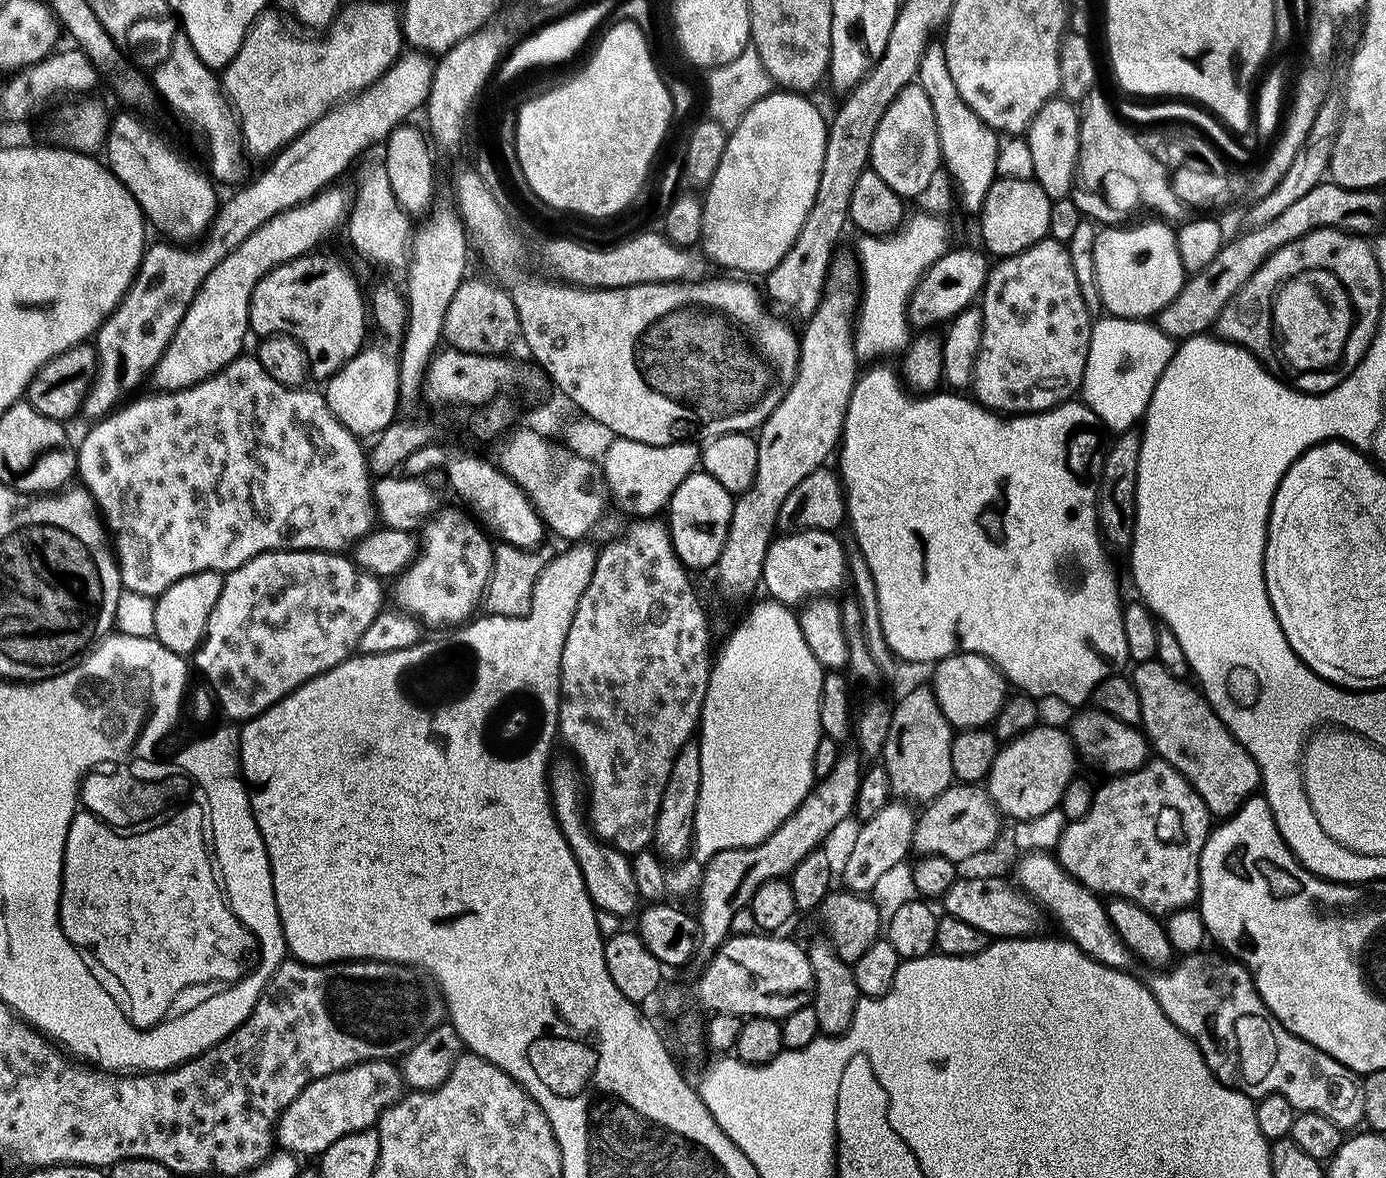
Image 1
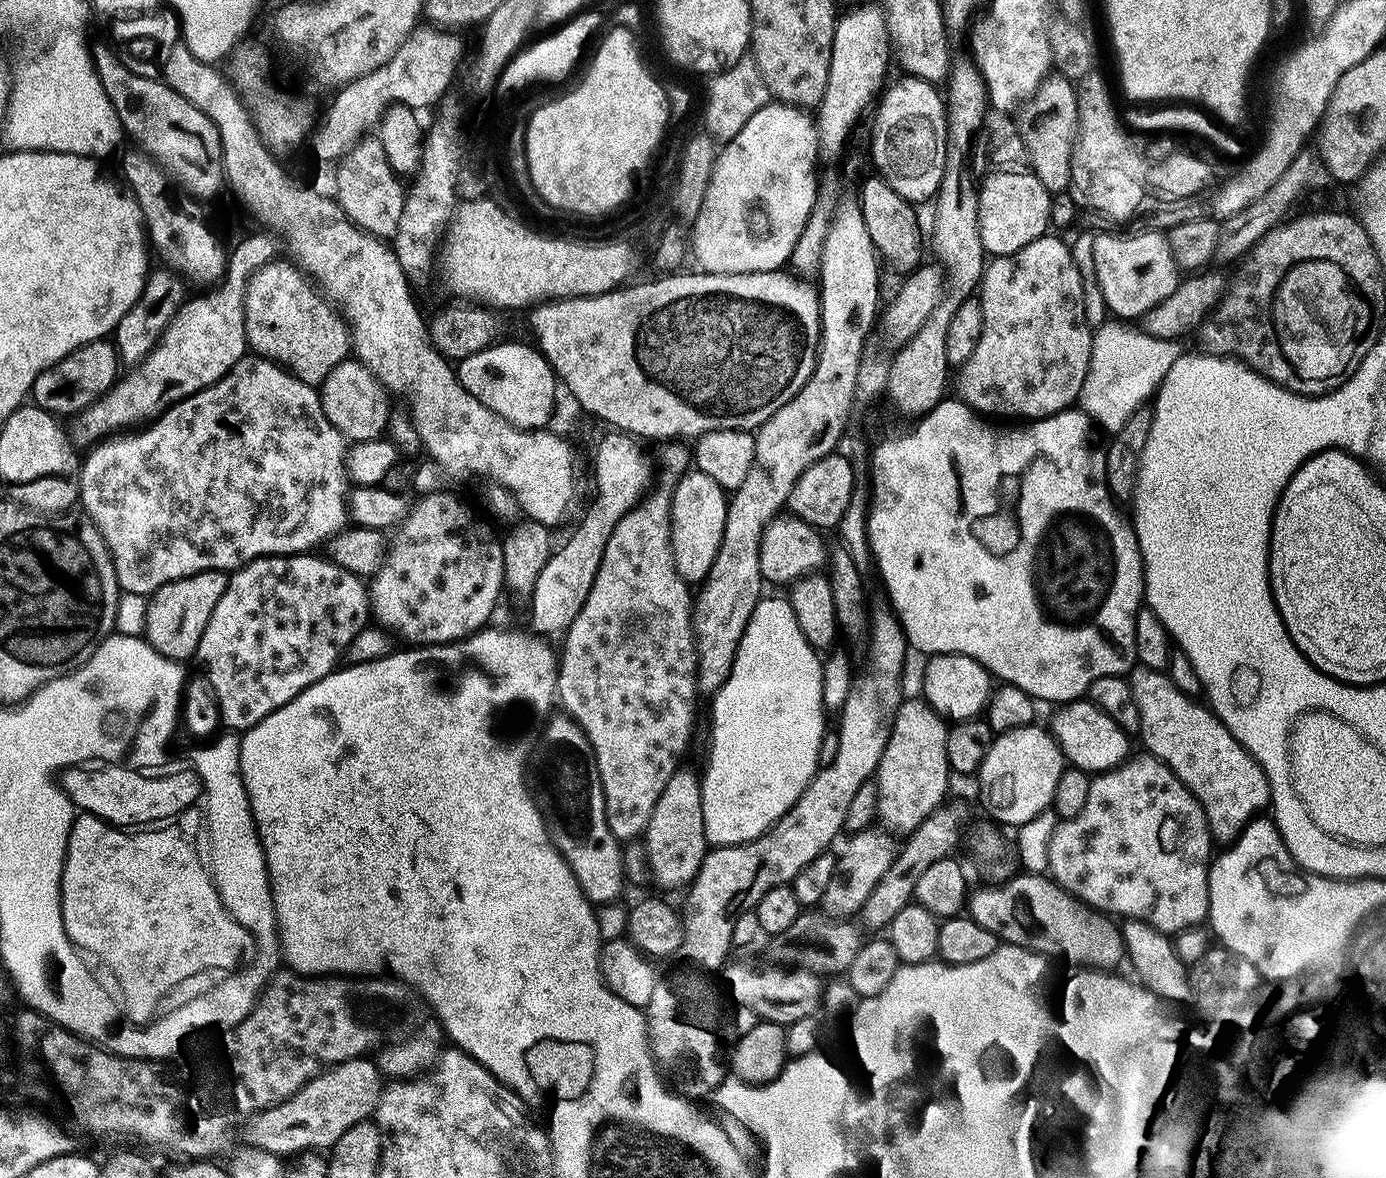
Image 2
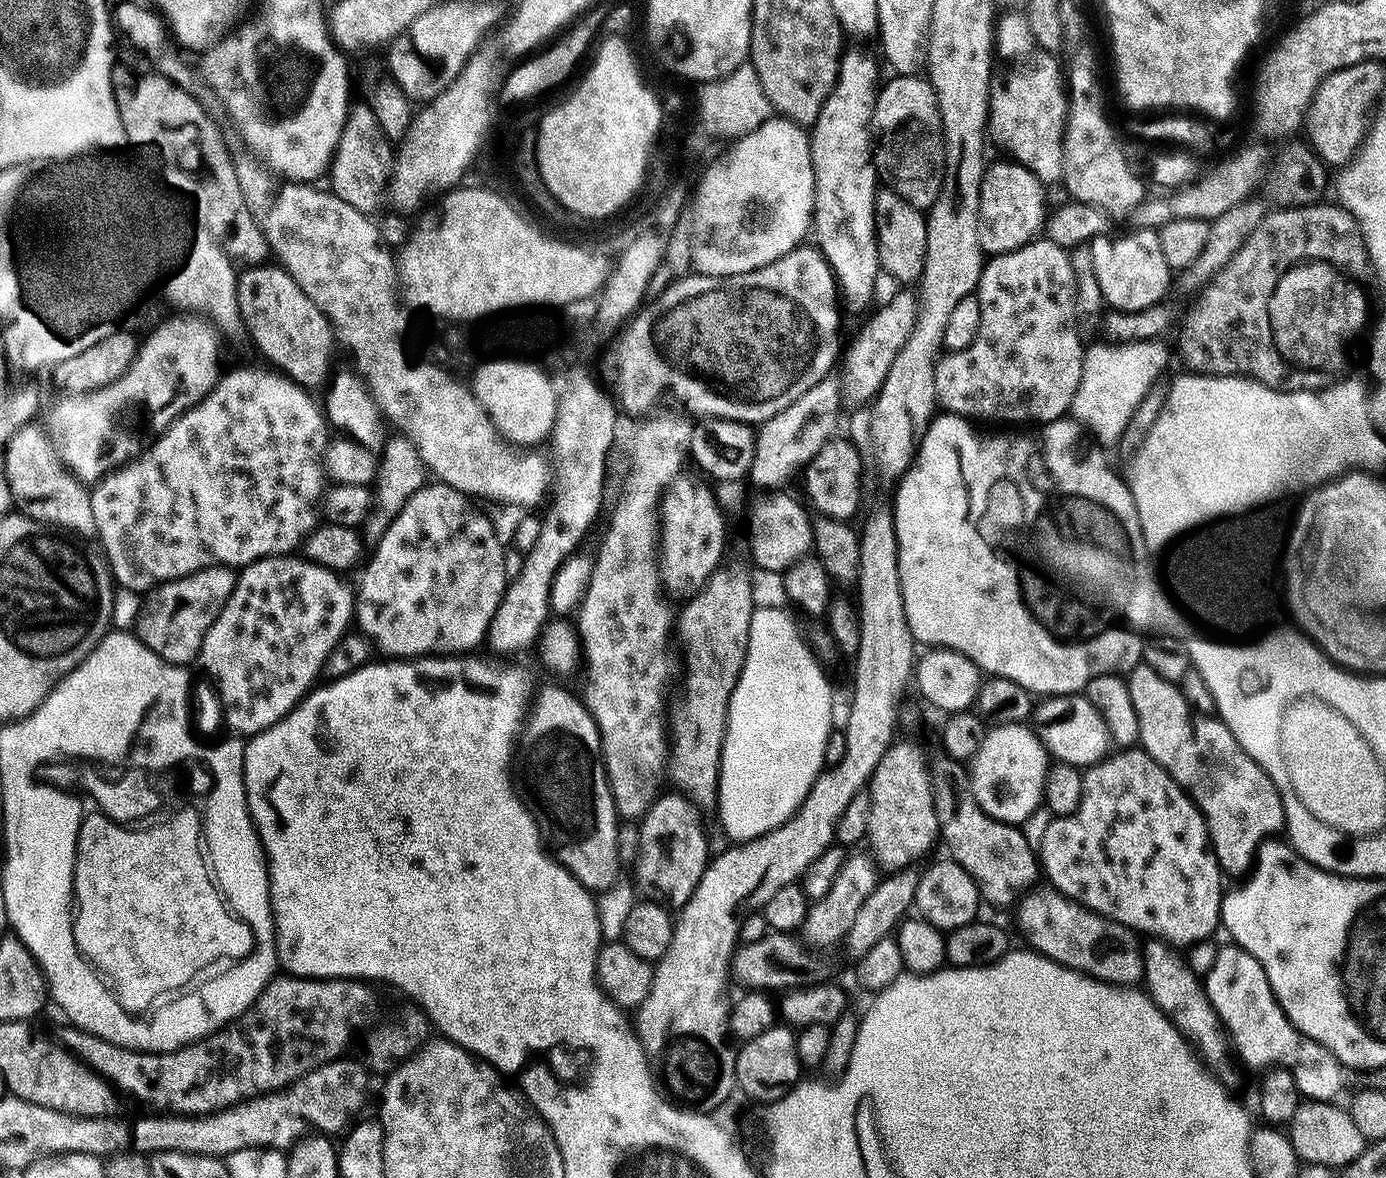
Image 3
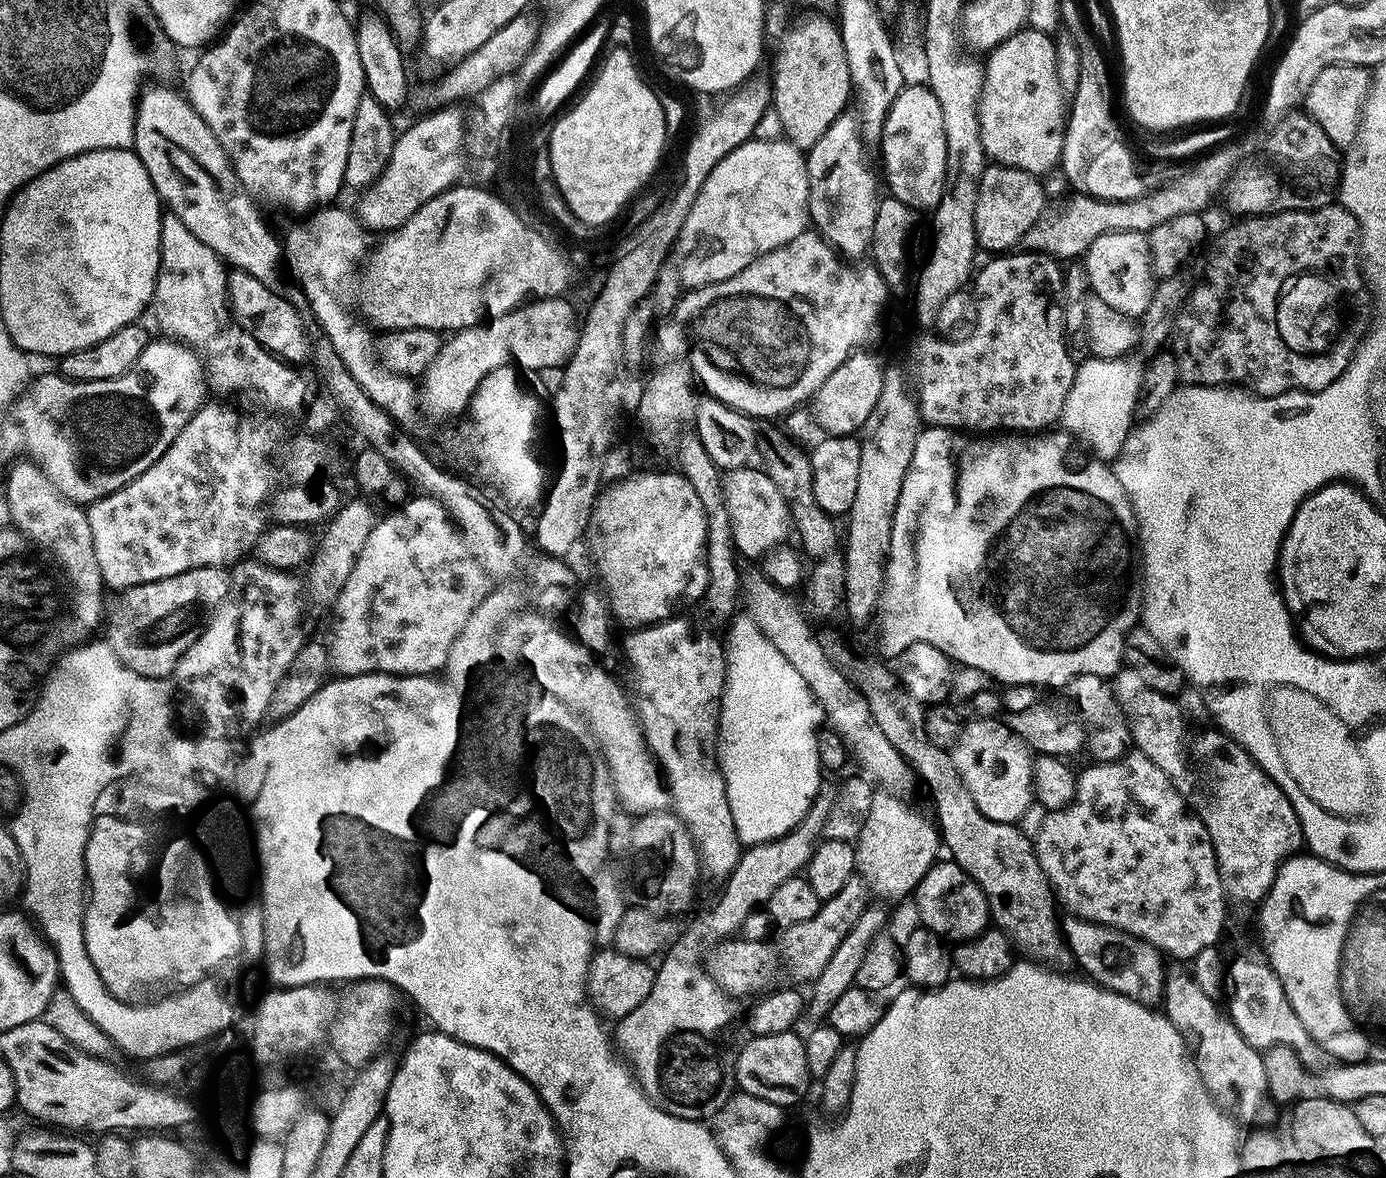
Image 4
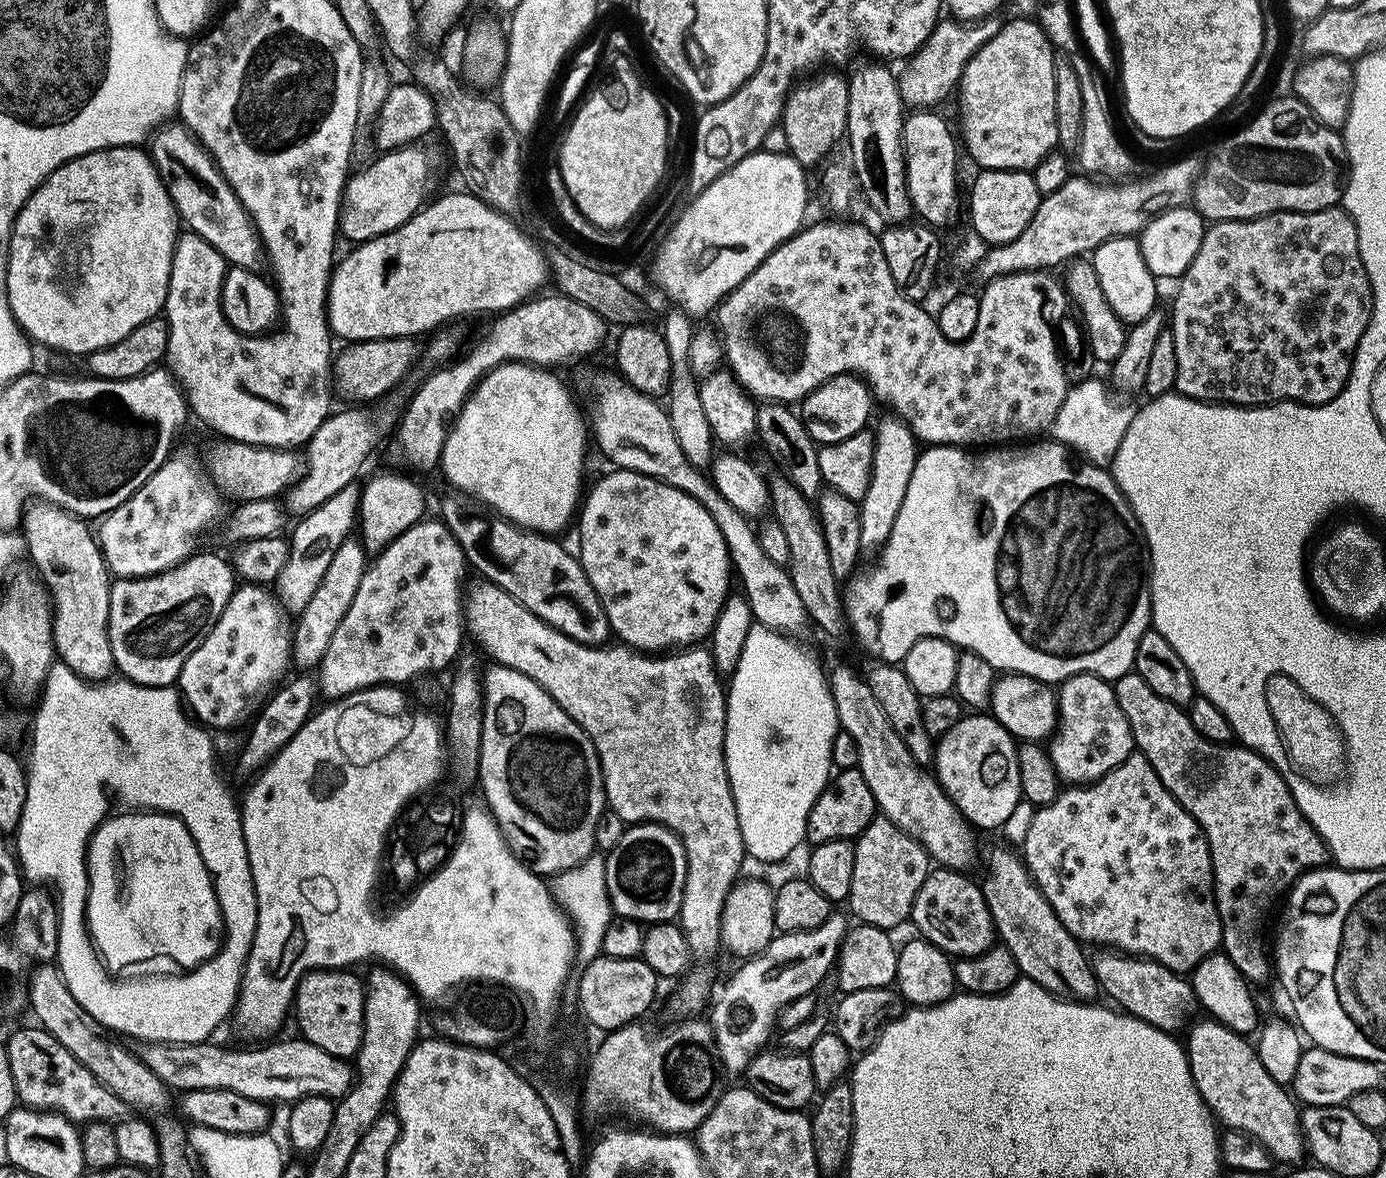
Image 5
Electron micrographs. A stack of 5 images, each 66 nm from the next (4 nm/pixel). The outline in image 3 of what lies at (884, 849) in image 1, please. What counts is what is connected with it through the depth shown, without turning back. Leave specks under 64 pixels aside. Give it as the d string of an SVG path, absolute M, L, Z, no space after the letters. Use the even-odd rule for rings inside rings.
M856 852L853 856L852 853L845 855L842 870L838 870L838 878L834 878L830 891L821 900L811 901L802 925L802 933L804 932L802 940L813 949L828 950L831 944L839 945L850 930L850 926L853 925L854 918L857 917L858 910L862 907L862 902L869 898L877 886L876 861L871 855L861 852Z

